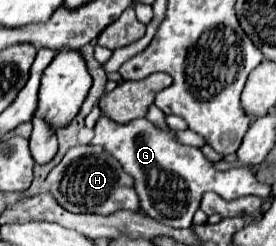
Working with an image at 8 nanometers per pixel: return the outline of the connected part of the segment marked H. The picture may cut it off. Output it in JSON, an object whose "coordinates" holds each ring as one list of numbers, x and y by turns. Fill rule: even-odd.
{"coordinates":[[93,144,69,148,63,160,49,172,47,182,51,184,53,198,75,214,111,214,115,210,139,208,131,176,121,170,121,164,109,152]]}

